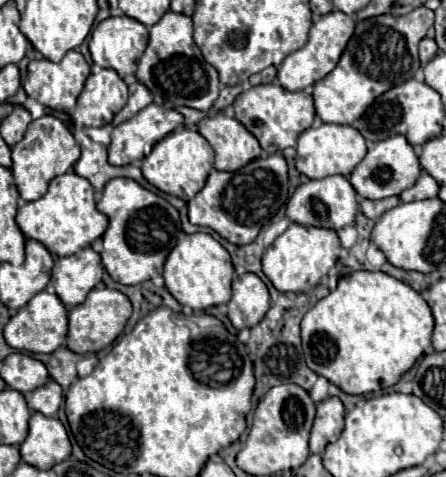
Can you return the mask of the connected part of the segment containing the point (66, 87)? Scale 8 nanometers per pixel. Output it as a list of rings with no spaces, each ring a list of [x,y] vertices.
[[[69,51],[59,63],[47,61],[47,59],[39,59],[39,61],[31,61],[29,63],[29,75],[25,81],[25,91],[31,99],[39,101],[41,105],[55,109],[55,111],[71,111],[75,107],[75,101],[85,85],[87,75],[91,73],[87,61],[83,59],[83,55],[79,51]]]

